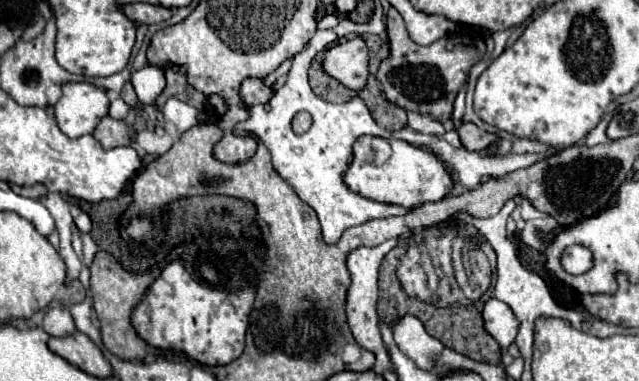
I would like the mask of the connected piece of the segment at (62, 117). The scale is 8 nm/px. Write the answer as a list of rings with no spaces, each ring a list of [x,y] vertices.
[[[71,82],[61,88],[63,96],[53,106],[59,128],[69,138],[91,134],[99,120],[109,112],[109,98],[105,90],[89,82]]]

